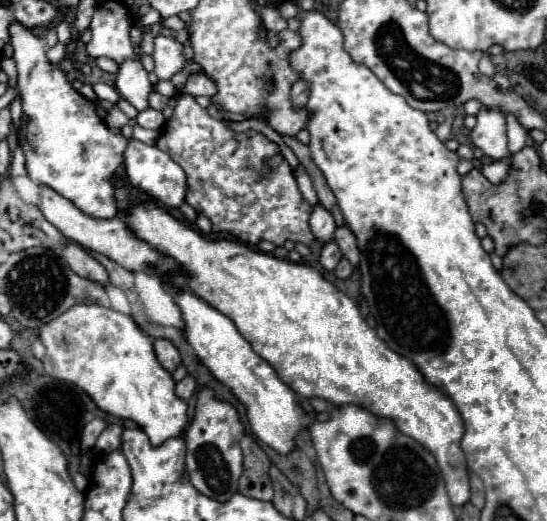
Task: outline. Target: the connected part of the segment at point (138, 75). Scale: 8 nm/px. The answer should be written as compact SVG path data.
M136 25L130 27L130 39L134 43L134 55L132 59L126 59L126 63L120 65L118 73L116 73L116 89L122 95L122 99L126 99L128 103L132 103L138 111L148 109L148 95L152 93L152 83L148 81L148 73L142 67L142 33Z

